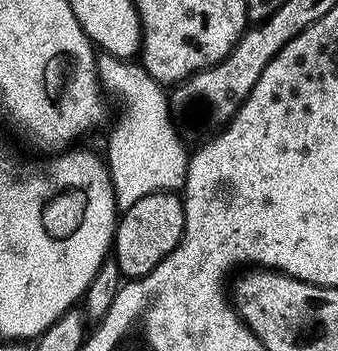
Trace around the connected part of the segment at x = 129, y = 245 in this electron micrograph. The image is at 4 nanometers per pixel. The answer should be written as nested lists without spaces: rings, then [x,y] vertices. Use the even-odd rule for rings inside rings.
[[[157,191],[148,197],[140,197],[140,201],[121,212],[114,234],[112,259],[118,263],[121,274],[127,280],[138,279],[152,273],[152,269],[156,269],[156,265],[160,265],[160,261],[176,249],[185,231],[186,205],[181,194]]]

